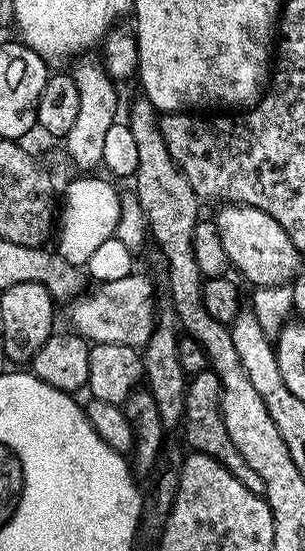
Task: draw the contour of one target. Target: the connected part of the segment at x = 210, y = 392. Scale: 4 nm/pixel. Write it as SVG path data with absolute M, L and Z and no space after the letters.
M211 368L188 379L185 387L184 430L190 451L211 456L211 460L219 460L219 464L223 464L223 468L227 468L227 472L231 472L231 476L243 484L243 488L251 488L251 492L264 495L263 479L255 473L251 464L247 464L247 460L243 460L243 456L239 456L239 448L235 448L235 444L231 444L231 436L227 436L221 415L221 381Z

